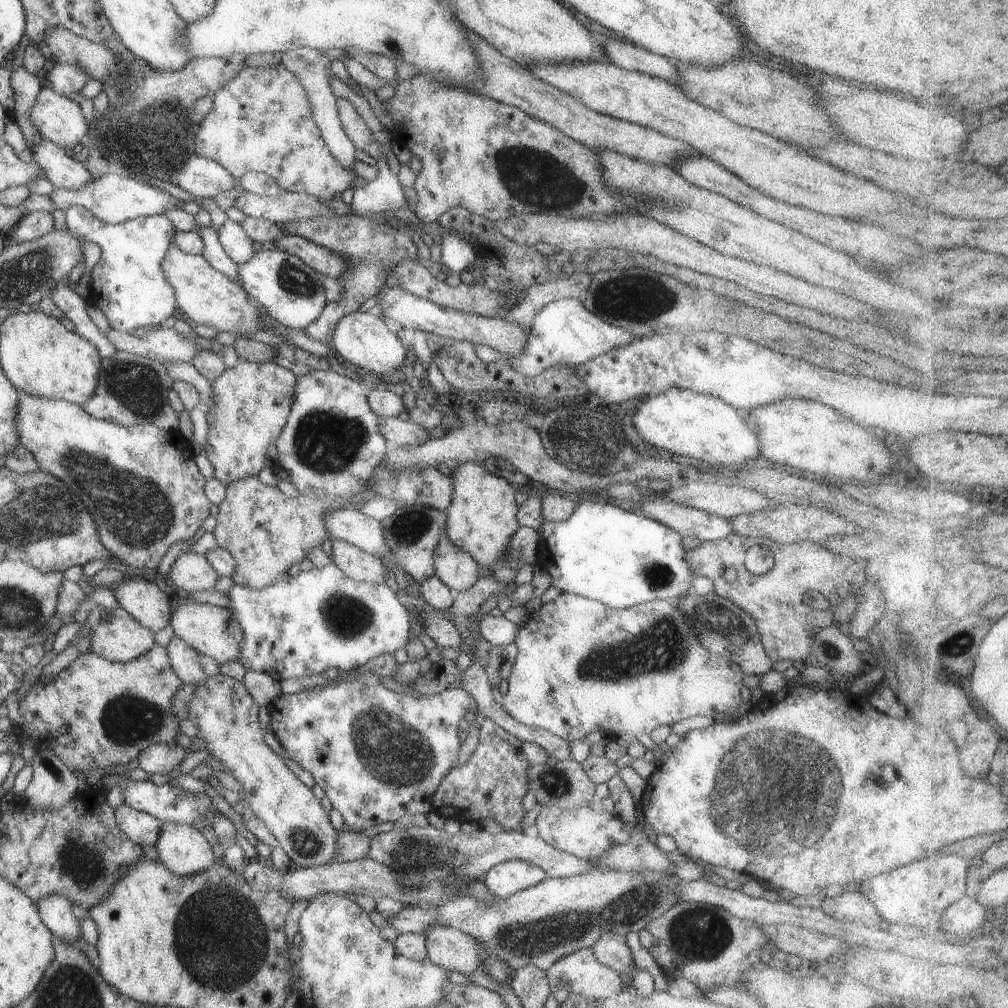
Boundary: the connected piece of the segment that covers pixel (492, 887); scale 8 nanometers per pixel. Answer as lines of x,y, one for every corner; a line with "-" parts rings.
509,859
484,872
482,880
497,899
504,899
514,892
528,889
547,878
542,868
530,862

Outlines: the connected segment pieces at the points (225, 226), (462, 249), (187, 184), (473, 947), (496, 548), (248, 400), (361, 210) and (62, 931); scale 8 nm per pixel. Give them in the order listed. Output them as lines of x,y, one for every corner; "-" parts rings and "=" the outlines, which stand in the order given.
227,219
217,228
219,244
225,254
235,263
245,262
252,254
252,240
244,233
241,225
=
445,233
437,240
440,245
438,262
453,273
471,272
470,265
475,261
474,250
461,237
453,233
=
189,154
168,182
194,197
214,198
219,192
229,192
235,186
232,178
219,163
=
437,923
429,925
423,932
424,947
426,948
427,962
440,966
446,971
459,972
465,974
482,967
481,959
484,955
478,946
479,942
468,934
463,934
451,927
446,927
=
463,461
451,465
452,495
446,514
444,533
457,548
463,549
475,560
479,568
494,566
503,558
503,551
511,535
519,528
511,483
483,469
482,461
=
241,359
210,382
210,395
214,403
206,410
207,444
202,450
213,467
214,477
219,483
227,486
236,480
260,474
265,463
264,454
267,452
267,446
275,442
289,414
295,383
296,376
273,361
252,363
=
385,153
377,158
376,177
360,187
353,188
350,208
358,215
393,211
410,207
406,204
402,187
397,181
385,160
=
50,894
35,903
40,919
52,936
75,945
80,932
80,919
71,913
71,902
64,896

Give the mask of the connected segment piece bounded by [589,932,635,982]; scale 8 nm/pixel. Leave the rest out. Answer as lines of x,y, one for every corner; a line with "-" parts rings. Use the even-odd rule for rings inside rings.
604,932
589,948
601,964
621,974
621,977
627,982
635,967
629,967
632,961
631,952
625,943
624,936

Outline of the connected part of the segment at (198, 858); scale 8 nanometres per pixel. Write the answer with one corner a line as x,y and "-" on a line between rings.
163,821
154,846
158,860
177,876
209,868
218,851
205,840
204,834
189,824

